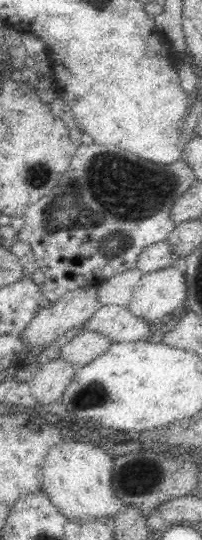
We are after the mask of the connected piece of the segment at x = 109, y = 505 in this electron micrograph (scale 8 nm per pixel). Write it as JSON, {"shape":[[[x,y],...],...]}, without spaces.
{"shape":[[[61,438],[59,444],[45,456],[42,488],[53,502],[53,506],[67,518],[77,520],[81,524],[99,518],[115,518],[122,508],[120,500],[113,494],[111,484],[111,470],[113,460],[105,454],[100,446],[89,442],[65,440]]]}

